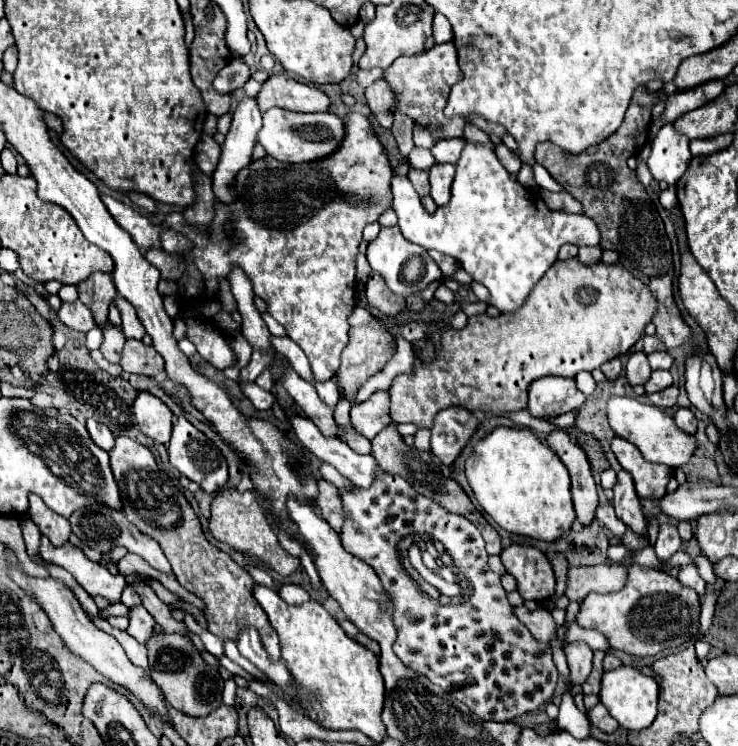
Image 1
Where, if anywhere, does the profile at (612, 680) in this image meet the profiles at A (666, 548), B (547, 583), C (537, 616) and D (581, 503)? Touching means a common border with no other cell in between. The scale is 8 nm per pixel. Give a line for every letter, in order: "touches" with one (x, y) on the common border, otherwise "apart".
A: apart
B: apart
C: apart
D: apart

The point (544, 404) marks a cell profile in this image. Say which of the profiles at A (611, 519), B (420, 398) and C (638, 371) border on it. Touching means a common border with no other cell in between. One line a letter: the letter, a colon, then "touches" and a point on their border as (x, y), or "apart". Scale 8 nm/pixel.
A: apart
B: touches (539, 378)
C: apart

